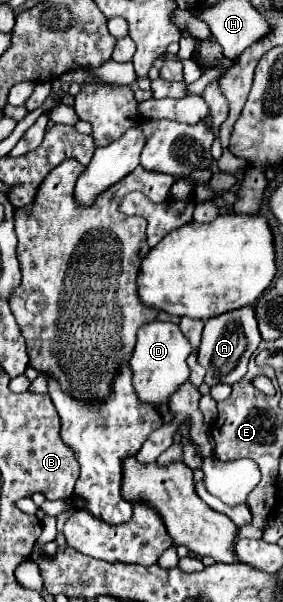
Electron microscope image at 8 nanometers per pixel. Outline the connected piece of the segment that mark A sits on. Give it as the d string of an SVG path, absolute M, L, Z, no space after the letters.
M242 307L228 313L222 313L220 317L212 317L212 321L206 321L202 343L198 349L198 361L206 367L206 383L218 385L218 383L230 383L234 385L246 375L246 367L254 351L258 349L262 337L258 331L258 323L254 317L254 307Z

